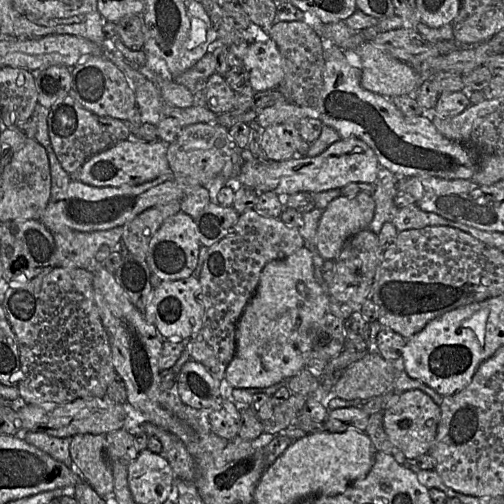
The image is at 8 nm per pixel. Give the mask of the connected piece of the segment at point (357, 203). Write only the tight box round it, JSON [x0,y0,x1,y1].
[314,192,374,260]

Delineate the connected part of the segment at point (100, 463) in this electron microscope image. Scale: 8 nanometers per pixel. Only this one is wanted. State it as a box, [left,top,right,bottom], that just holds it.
[70,433,114,499]

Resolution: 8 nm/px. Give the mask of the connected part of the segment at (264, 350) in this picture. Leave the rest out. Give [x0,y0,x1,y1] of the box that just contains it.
[225,243,328,393]

